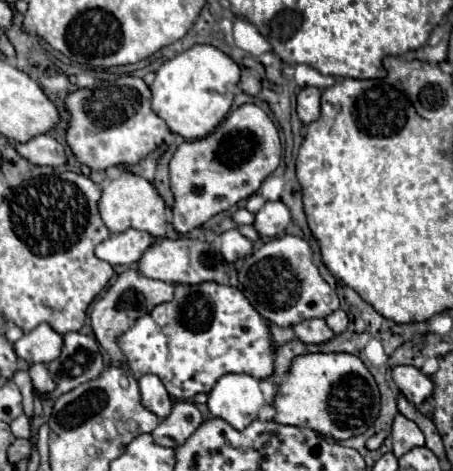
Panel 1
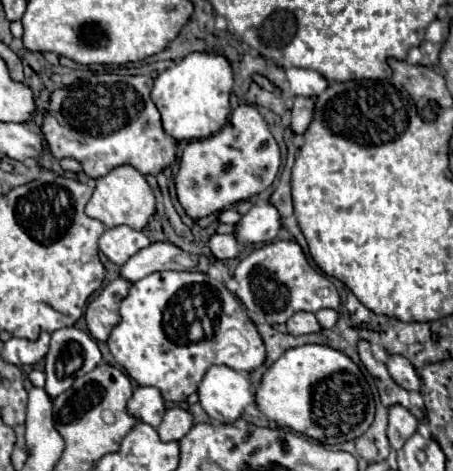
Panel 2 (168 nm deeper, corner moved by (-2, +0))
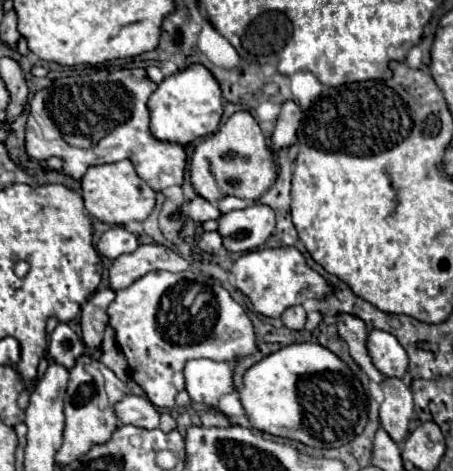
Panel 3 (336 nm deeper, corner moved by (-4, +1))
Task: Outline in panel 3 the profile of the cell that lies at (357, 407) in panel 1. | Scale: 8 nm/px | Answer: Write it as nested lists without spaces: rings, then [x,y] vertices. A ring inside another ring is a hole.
[[[315,342],[289,344],[251,366],[239,398],[253,428],[315,448],[349,444],[369,418],[369,398],[359,378],[339,356]]]

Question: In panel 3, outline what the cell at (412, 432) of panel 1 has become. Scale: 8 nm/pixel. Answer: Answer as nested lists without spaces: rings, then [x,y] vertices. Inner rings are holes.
[[[387,378],[381,384],[385,400],[381,404],[381,426],[395,440],[395,444],[403,444],[409,424],[415,418],[415,402],[411,390],[397,378]]]

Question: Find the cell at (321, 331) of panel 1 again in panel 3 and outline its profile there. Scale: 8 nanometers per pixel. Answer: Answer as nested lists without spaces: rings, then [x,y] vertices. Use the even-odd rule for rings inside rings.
[[[291,306],[291,308],[287,308],[287,312],[283,312],[281,320],[283,320],[283,324],[287,324],[287,328],[291,328],[291,330],[303,330],[303,328],[305,328],[307,314],[305,314],[303,306]]]

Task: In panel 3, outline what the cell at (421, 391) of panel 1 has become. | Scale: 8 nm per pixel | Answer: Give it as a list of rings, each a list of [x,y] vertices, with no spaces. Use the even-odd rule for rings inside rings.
[[[369,330],[367,348],[373,358],[373,364],[387,378],[403,378],[407,374],[407,368],[409,368],[407,352],[397,342],[397,338],[391,336],[389,332]]]

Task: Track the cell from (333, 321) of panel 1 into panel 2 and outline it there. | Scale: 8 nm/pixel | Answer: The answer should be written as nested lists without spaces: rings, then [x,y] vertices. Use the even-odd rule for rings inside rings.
[[[321,309],[321,311],[315,313],[315,317],[317,317],[317,321],[319,321],[319,325],[323,329],[331,329],[337,323],[339,311],[335,311],[335,309]]]

